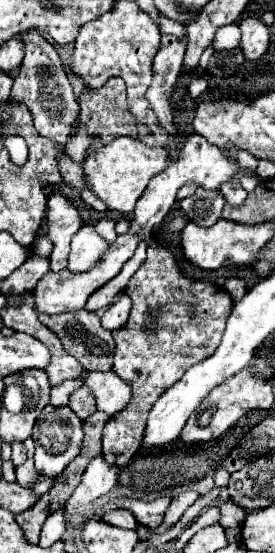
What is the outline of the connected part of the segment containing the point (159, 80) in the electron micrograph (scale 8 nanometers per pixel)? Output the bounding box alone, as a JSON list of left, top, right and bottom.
[146,35,188,161]

